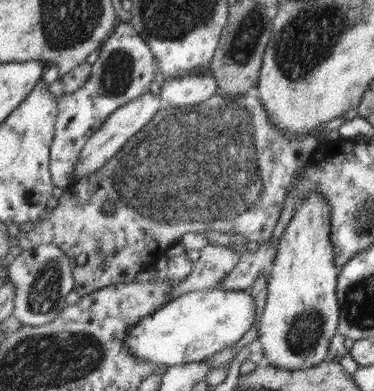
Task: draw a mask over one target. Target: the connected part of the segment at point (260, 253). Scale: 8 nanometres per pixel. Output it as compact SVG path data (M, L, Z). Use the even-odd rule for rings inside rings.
M260 242L256 252L240 253L236 267L220 282L224 291L248 291L263 271L269 272L277 253L277 244Z

